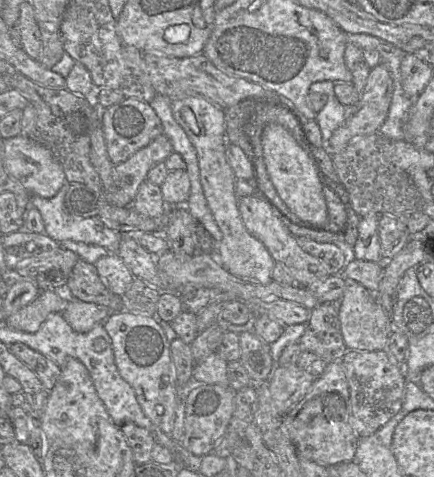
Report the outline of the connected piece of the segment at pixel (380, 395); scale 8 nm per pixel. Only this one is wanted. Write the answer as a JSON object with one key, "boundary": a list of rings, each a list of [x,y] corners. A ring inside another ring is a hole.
{"boundary":[[[348,350],[340,363],[350,391],[351,424],[360,438],[375,433],[401,409],[407,376],[386,350]]]}

